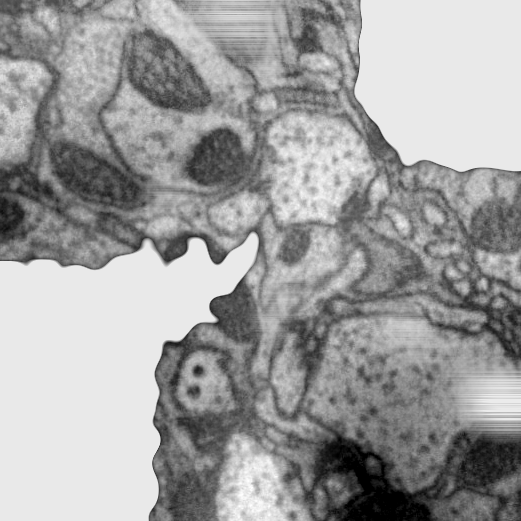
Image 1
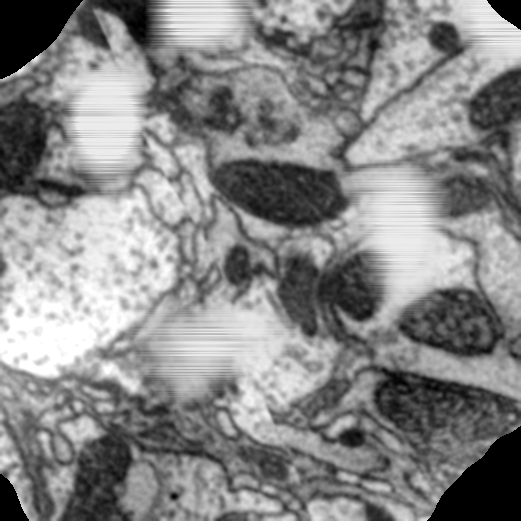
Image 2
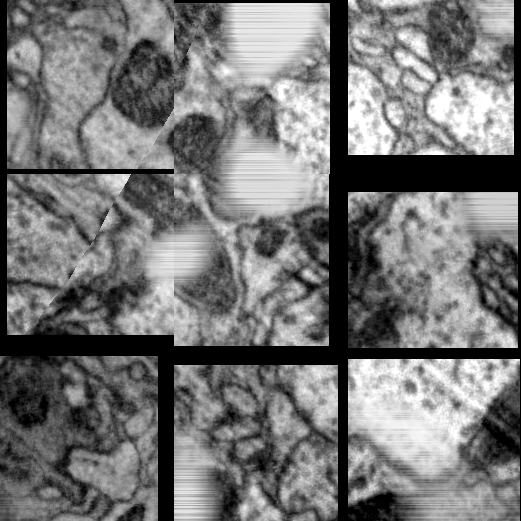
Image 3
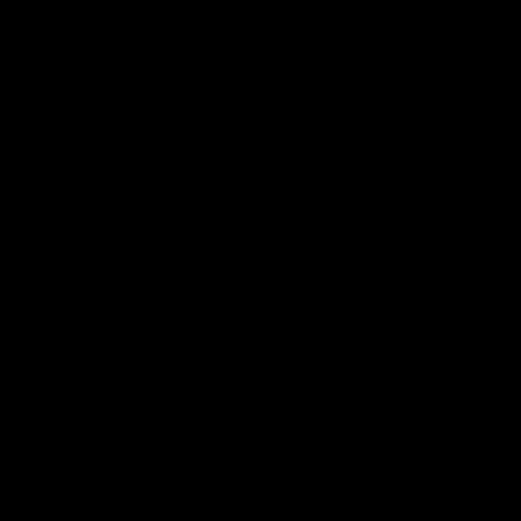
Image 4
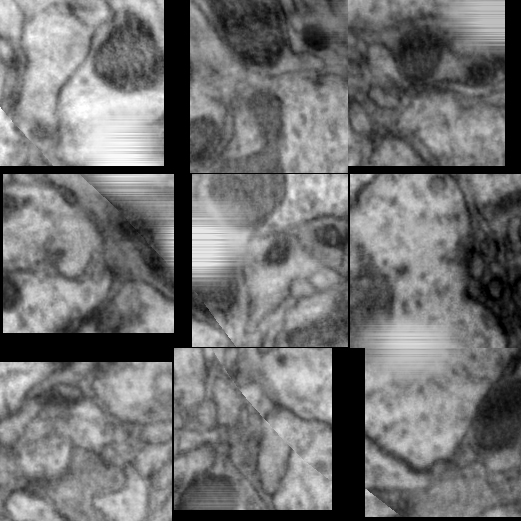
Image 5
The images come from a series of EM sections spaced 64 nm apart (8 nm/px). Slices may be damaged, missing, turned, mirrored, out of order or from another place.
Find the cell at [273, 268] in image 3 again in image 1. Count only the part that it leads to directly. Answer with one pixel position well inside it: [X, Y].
[303, 257]

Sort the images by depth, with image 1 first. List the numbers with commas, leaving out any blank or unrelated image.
1, 2, 3, 5

